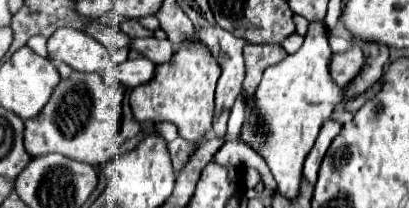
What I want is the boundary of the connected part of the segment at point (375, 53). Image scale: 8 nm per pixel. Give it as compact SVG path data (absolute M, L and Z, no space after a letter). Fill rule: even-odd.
M362 43L364 55L366 55L366 67L362 69L362 73L352 81L352 87L348 87L348 95L360 93L364 89L368 89L376 79L382 77L382 69L384 63L388 61L388 47L384 45L376 45L376 43Z

